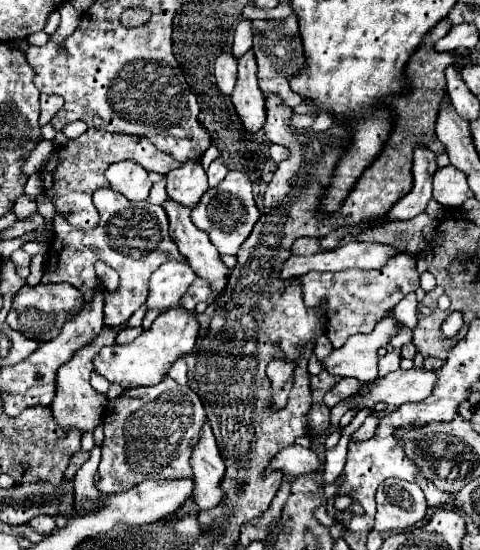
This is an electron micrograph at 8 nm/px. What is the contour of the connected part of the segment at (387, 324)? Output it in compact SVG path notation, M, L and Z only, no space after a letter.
M388 314L384 316L370 334L354 334L352 338L346 340L346 344L338 350L334 350L328 358L322 360L324 368L330 372L330 374L336 374L336 376L352 376L352 378L358 378L360 382L374 382L376 376L378 376L378 350L388 346L390 340L400 332L400 322L396 320L394 314Z

